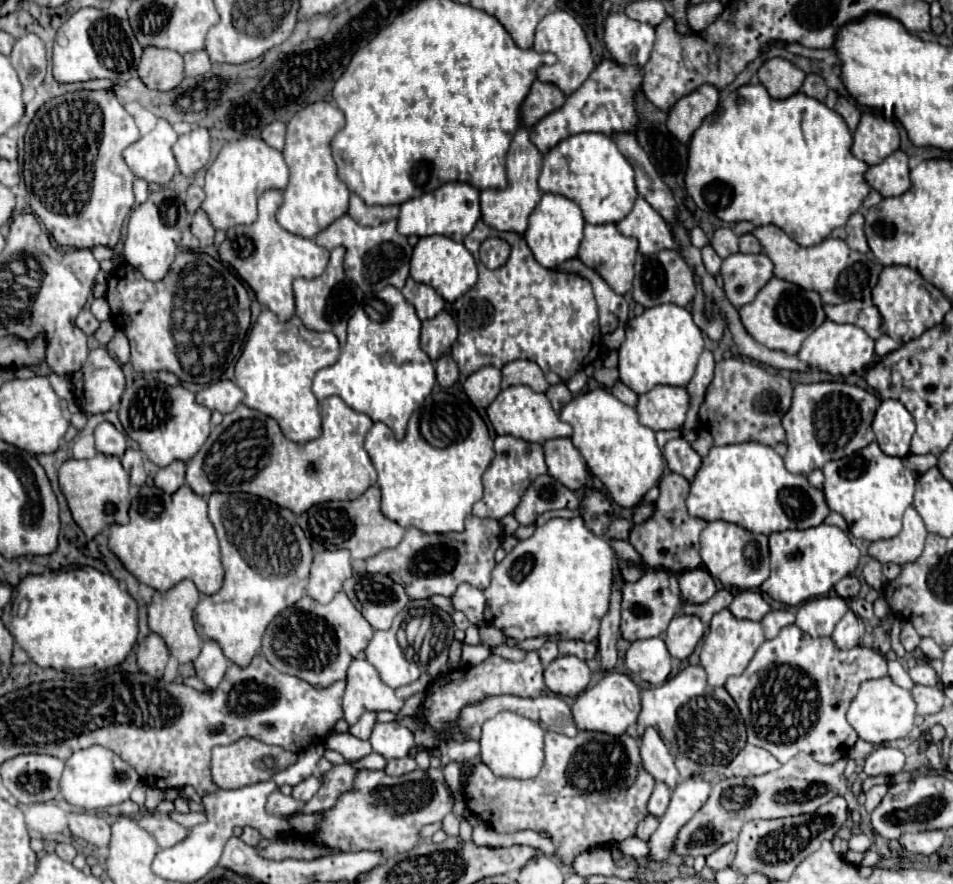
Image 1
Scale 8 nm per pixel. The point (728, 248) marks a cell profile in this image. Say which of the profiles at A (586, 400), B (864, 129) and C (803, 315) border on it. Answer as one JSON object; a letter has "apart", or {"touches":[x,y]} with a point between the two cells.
{"A":"apart","B":"apart","C":"apart"}

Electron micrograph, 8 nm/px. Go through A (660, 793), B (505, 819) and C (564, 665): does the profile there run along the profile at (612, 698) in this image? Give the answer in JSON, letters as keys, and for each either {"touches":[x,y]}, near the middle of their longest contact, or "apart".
{"A":"apart","B":{"touches":[604,733]},"C":{"touches":[582,691]}}

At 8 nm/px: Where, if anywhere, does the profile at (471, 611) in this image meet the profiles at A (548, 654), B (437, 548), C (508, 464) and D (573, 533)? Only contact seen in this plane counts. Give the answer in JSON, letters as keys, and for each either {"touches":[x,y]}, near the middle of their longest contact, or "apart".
{"A":"apart","B":{"touches":[470,585]},"C":"apart","D":{"touches":[487,605]}}

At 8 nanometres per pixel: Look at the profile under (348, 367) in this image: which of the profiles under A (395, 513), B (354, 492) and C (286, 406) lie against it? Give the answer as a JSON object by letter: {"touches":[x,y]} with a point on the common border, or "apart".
{"A":{"touches":[407,423]},"B":{"touches":[348,406]},"C":{"touches":[321,369]}}

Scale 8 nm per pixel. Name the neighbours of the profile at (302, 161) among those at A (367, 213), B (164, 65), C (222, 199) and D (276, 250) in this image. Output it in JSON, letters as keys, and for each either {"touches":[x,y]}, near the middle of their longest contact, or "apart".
{"A":{"touches":[348,202]},"B":"apart","C":{"touches":[287,168]},"D":{"touches":[285,227]}}

